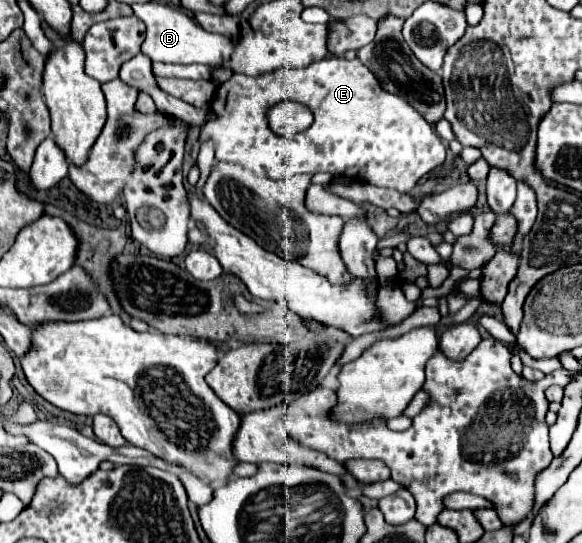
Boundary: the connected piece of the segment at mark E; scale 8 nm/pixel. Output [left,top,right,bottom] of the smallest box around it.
[200,57,448,193]

